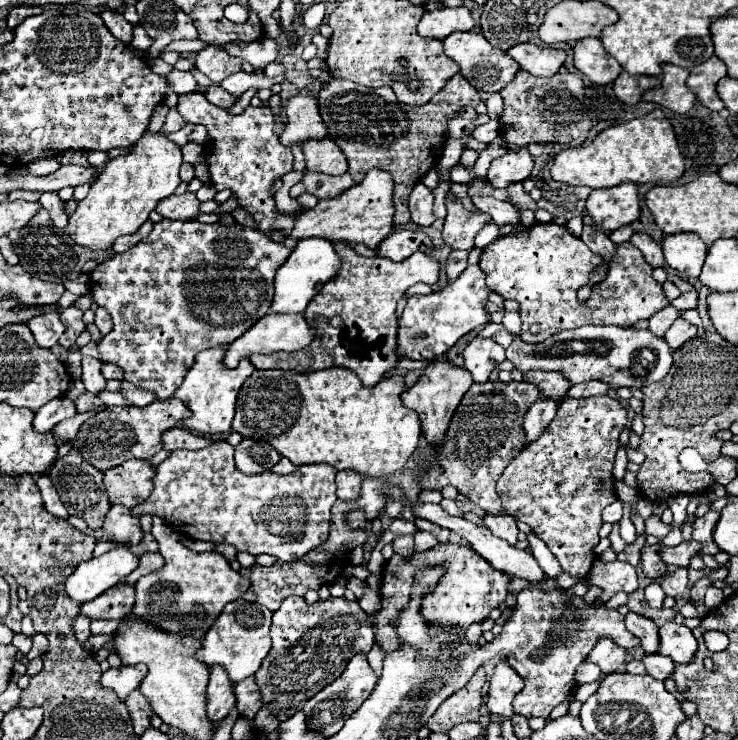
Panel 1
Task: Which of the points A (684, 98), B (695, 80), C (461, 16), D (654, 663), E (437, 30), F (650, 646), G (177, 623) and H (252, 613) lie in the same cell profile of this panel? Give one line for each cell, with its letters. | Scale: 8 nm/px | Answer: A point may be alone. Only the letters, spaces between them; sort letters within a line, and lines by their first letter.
A
B
C E
D
F
G
H

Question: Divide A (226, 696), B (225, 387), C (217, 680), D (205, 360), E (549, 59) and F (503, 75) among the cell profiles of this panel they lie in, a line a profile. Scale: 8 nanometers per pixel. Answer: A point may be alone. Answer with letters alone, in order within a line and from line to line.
A C
B D
E
F

